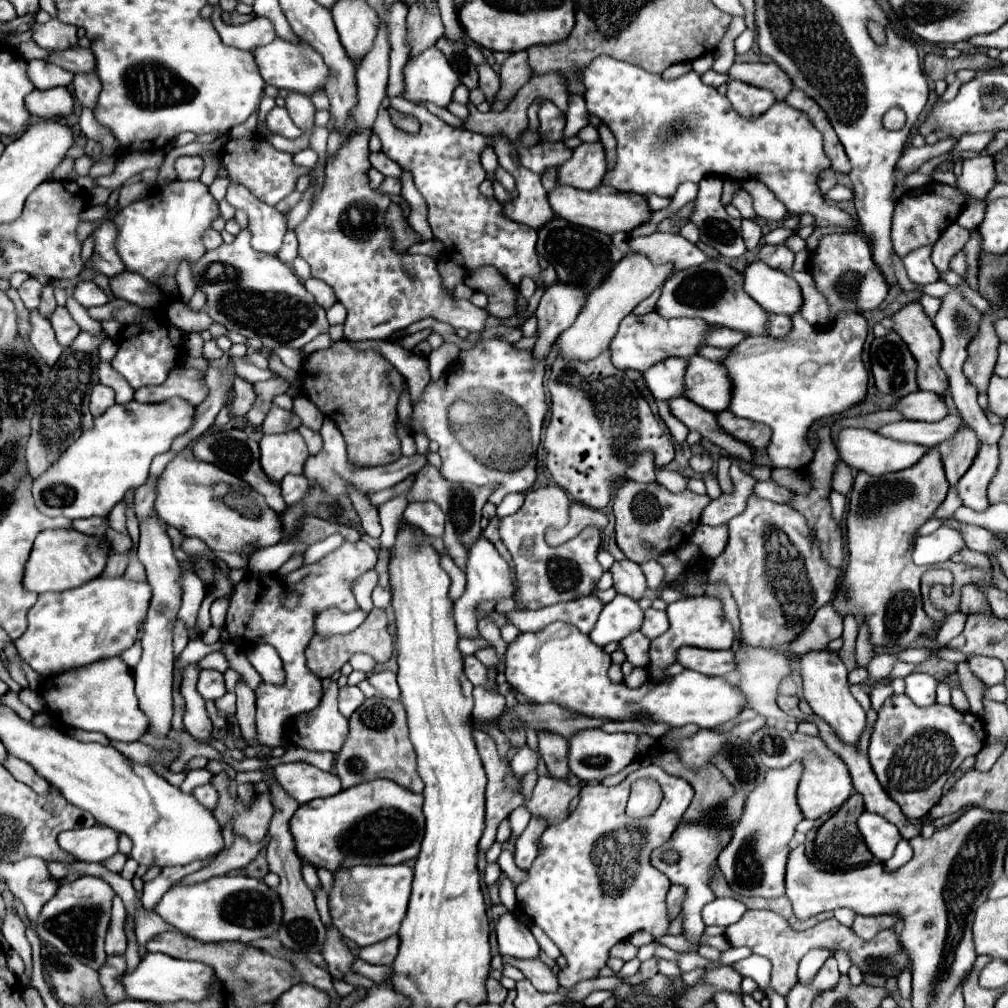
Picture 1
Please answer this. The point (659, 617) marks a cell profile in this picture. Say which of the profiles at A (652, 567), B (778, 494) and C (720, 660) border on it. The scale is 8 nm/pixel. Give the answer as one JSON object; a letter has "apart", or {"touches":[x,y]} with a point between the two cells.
{"A":"apart","B":"apart","C":"apart"}

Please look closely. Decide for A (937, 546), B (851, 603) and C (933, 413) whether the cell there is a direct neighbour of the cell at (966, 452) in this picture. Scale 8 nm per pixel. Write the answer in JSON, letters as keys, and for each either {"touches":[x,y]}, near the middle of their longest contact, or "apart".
{"A":"apart","B":{"touches":[943,466]},"C":"apart"}

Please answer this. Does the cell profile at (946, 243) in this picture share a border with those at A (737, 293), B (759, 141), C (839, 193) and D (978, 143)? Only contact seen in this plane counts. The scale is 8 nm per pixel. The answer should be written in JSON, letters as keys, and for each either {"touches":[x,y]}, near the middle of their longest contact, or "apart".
{"A":"apart","B":"apart","C":"apart","D":"apart"}

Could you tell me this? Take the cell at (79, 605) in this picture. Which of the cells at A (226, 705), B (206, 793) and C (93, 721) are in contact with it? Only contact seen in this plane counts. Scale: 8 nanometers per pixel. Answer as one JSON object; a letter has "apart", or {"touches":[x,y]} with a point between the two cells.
{"A":"apart","B":"apart","C":{"touches":[95,661]}}

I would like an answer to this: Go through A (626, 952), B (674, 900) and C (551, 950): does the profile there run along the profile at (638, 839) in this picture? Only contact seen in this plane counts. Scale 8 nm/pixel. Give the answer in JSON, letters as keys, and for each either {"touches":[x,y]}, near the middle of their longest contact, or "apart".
{"A":{"touches":[614,945]},"B":{"touches":[665,903]},"C":{"touches":[548,937]}}

